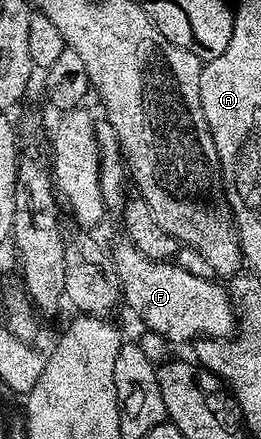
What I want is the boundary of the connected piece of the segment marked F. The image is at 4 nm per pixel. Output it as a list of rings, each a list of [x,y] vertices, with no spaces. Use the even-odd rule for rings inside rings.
[[[121,242],[114,252],[114,267],[120,280],[120,291],[123,303],[132,307],[132,312],[141,320],[143,327],[164,336],[173,345],[183,340],[193,341],[195,338],[228,338],[233,335],[238,324],[238,316],[232,306],[232,297],[227,287],[215,279],[208,280],[207,275],[190,274],[182,265],[167,260],[151,260],[146,258],[136,247],[127,242]]]

